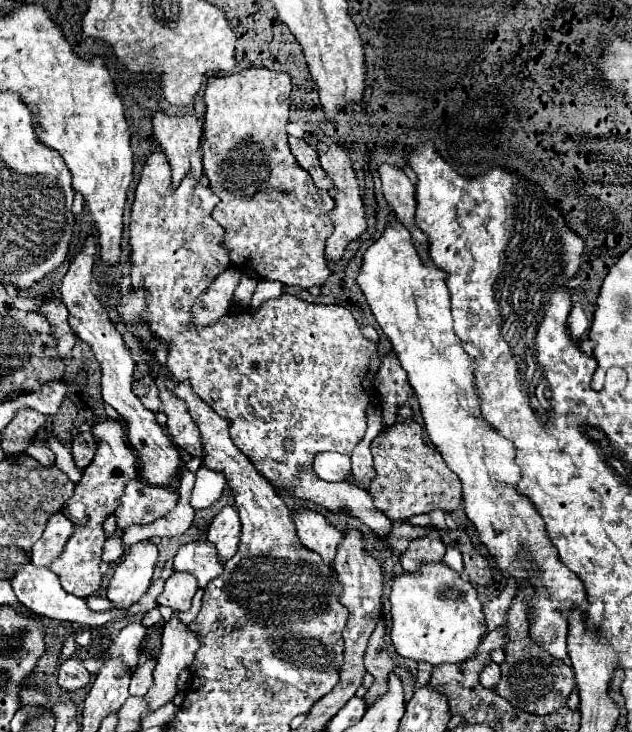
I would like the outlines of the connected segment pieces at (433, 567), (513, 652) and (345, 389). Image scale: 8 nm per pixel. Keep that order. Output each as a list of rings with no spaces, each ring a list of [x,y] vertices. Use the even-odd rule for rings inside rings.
[[[421,562],[417,572],[405,572],[401,576],[395,576],[391,584],[389,602],[391,602],[391,620],[393,620],[391,626],[393,646],[399,656],[415,662],[429,662],[433,666],[465,662],[475,656],[475,650],[481,644],[481,636],[487,630],[477,590],[471,586],[469,580],[463,580],[445,562]]]
[[[527,586],[511,602],[507,610],[505,626],[507,626],[509,642],[503,648],[505,660],[501,662],[501,680],[495,684],[495,692],[503,696],[517,710],[545,716],[567,704],[569,694],[575,690],[575,678],[573,678],[573,670],[565,662],[555,660],[529,638],[531,615],[528,604],[531,602],[535,600],[533,600],[533,592],[529,592],[529,586]]]
[[[157,148],[153,152],[153,156],[147,160],[143,172],[141,172],[141,180],[137,184],[137,190],[135,190],[135,202],[133,202],[133,208],[131,208],[131,238],[129,238],[129,246],[131,246],[131,286],[137,290],[137,288],[143,288],[145,290],[145,314],[143,314],[143,320],[147,322],[147,326],[151,328],[153,336],[161,338],[163,342],[167,342],[167,372],[169,376],[173,376],[175,382],[183,382],[183,380],[189,380],[191,382],[191,388],[193,392],[203,400],[207,402],[221,418],[225,418],[229,422],[229,434],[231,434],[231,440],[235,442],[235,446],[239,446],[239,450],[243,454],[247,454],[247,458],[253,462],[253,466],[257,468],[257,472],[261,476],[265,476],[277,490],[287,490],[291,496],[299,498],[299,500],[311,500],[315,506],[331,512],[331,514],[345,514],[345,516],[351,516],[351,518],[357,518],[361,520],[363,524],[367,524],[373,532],[377,532],[377,536],[385,538],[391,530],[391,520],[373,508],[373,498],[369,496],[367,490],[359,488],[359,486],[353,486],[353,484],[343,484],[343,482],[325,482],[321,480],[317,474],[313,474],[313,458],[315,454],[323,452],[323,450],[339,450],[339,444],[353,444],[353,448],[361,442],[361,438],[365,436],[365,430],[367,430],[367,404],[371,402],[371,394],[373,394],[373,378],[375,378],[375,372],[381,364],[379,360],[379,352],[377,352],[377,346],[367,340],[363,334],[361,334],[361,328],[359,324],[355,322],[353,314],[343,308],[343,306],[325,306],[325,304],[307,304],[303,300],[299,300],[297,296],[289,296],[289,294],[281,294],[281,298],[273,298],[269,302],[265,302],[265,306],[259,306],[259,308],[251,308],[251,306],[233,306],[225,316],[221,316],[221,320],[217,320],[215,324],[209,324],[205,326],[203,330],[199,330],[193,320],[191,320],[191,306],[193,306],[193,300],[199,298],[201,294],[207,292],[209,284],[225,270],[229,268],[229,254],[227,250],[223,248],[223,236],[225,236],[225,230],[213,220],[211,216],[211,210],[215,208],[215,204],[219,202],[219,198],[213,194],[211,188],[203,186],[201,180],[193,178],[191,174],[187,174],[187,178],[181,182],[181,186],[177,190],[171,190],[171,168],[165,160],[165,154]]]

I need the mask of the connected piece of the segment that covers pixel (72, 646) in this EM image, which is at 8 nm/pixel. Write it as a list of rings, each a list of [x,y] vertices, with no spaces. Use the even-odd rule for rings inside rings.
[[[73,632],[70,637],[65,640],[63,649],[58,657],[58,665],[69,659],[76,649],[76,633]]]

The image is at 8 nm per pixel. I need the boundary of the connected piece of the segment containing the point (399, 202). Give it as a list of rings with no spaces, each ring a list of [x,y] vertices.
[[[385,164],[379,166],[379,176],[383,182],[385,200],[391,204],[397,220],[411,232],[421,260],[425,260],[425,264],[429,264],[429,254],[427,254],[429,240],[415,224],[415,206],[417,206],[415,186],[411,184],[411,180],[407,178],[407,174],[403,170],[395,170],[395,168],[385,166]]]

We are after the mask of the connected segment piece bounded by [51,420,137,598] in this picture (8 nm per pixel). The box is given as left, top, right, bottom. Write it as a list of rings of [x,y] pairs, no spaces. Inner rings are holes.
[[[105,420],[93,426],[93,434],[97,436],[97,454],[93,462],[83,470],[81,480],[75,486],[75,494],[63,504],[63,514],[75,526],[69,542],[65,544],[63,552],[53,560],[51,570],[59,576],[61,586],[79,598],[87,598],[101,588],[103,574],[99,570],[101,564],[101,550],[105,544],[103,536],[103,522],[107,516],[117,512],[119,498],[129,480],[137,478],[137,458],[129,444],[125,442],[125,428],[117,420]]]

